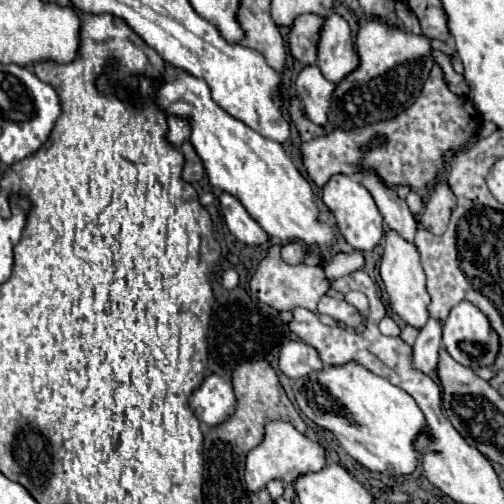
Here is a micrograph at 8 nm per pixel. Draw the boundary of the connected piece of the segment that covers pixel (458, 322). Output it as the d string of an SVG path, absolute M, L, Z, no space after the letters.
M460 302L458 306L452 308L448 320L444 322L444 348L456 362L476 370L480 366L490 368L494 364L498 348L500 348L500 340L482 310L478 310L470 302Z

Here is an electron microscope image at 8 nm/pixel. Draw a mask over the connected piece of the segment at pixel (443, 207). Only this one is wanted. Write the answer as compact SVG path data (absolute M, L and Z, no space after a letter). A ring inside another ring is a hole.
M440 182L436 186L434 194L430 196L430 200L426 202L426 210L420 216L422 228L426 228L428 232L434 232L436 236L446 232L454 206L456 206L456 198L454 198L450 186L446 182Z

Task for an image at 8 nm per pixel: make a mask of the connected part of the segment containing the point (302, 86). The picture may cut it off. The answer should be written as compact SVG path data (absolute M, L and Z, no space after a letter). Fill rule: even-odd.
M306 66L296 80L296 90L300 94L302 106L308 118L318 124L326 126L328 112L330 112L330 96L334 92L334 84L328 82L318 66Z

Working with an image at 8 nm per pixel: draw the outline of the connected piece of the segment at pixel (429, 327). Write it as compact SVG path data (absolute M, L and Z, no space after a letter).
M430 318L428 324L420 330L416 344L412 348L412 360L416 370L424 374L434 374L438 366L440 348L442 348L442 324L436 318Z

